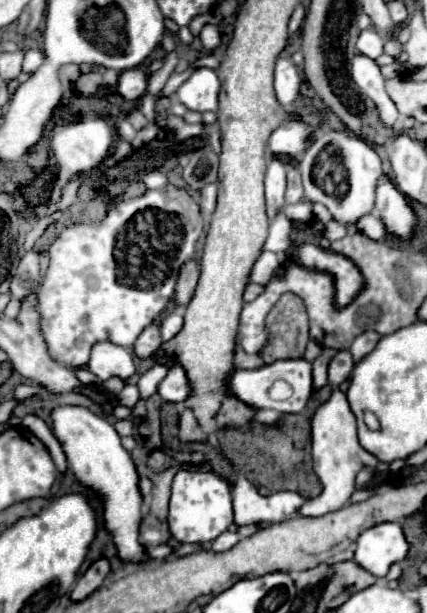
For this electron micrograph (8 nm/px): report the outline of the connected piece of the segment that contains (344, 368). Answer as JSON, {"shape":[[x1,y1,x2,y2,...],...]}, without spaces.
{"shape":[[338,351,328,367,328,383,332,387,340,387,346,379,350,379,350,373,354,369,354,361,350,351]]}

